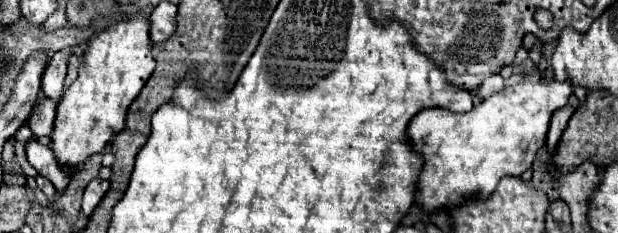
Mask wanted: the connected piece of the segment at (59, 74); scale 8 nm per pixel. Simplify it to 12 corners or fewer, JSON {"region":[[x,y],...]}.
{"region":[[71,48],[55,54],[43,74],[43,92],[51,100],[63,94]]}

